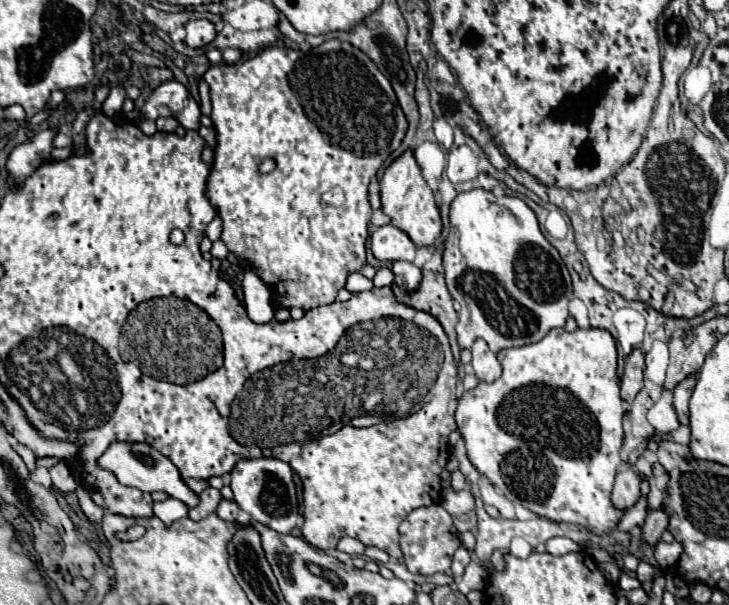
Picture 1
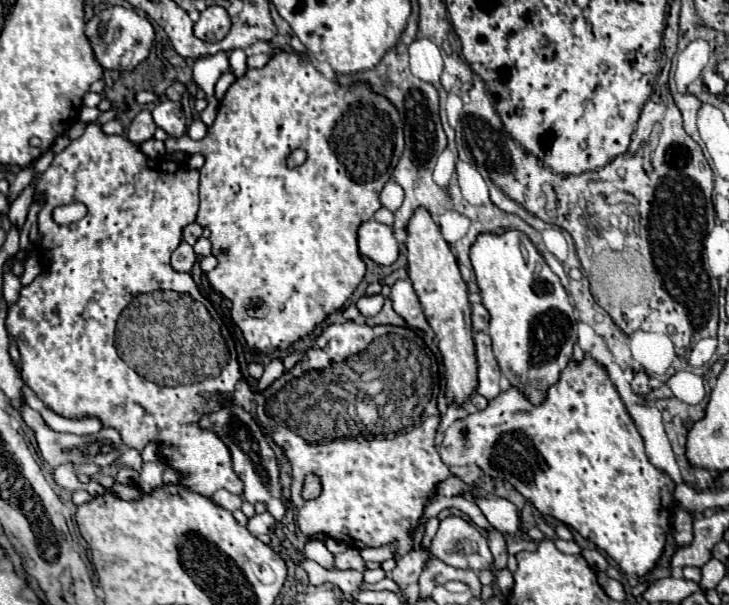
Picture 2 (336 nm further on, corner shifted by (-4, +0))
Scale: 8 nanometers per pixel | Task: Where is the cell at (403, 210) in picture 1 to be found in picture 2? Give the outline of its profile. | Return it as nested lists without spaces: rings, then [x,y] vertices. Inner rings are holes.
[[[417,208],[407,222],[407,268],[413,288],[419,296],[423,312],[429,326],[439,338],[439,350],[445,358],[445,376],[447,376],[447,396],[455,404],[469,400],[477,386],[477,362],[475,362],[475,344],[471,338],[471,306],[467,300],[467,284],[463,282],[457,260],[441,236],[437,222],[425,208]]]

